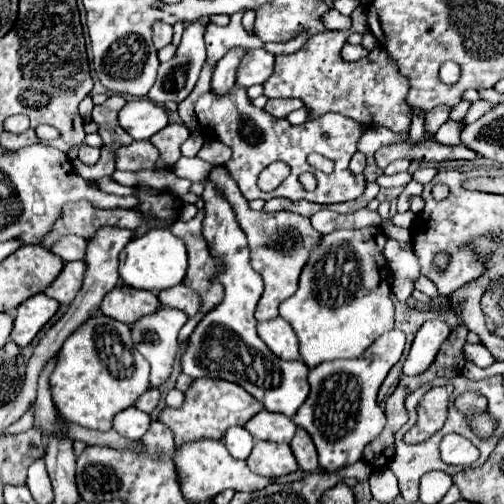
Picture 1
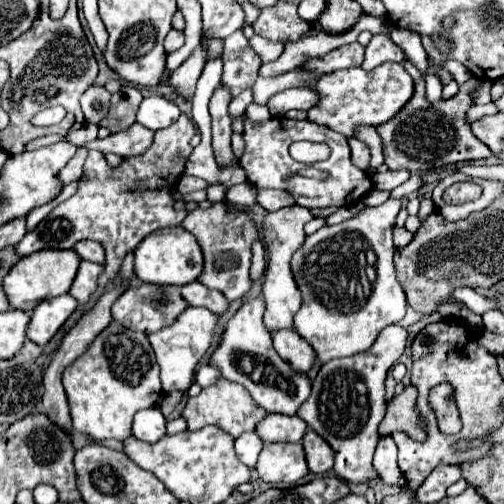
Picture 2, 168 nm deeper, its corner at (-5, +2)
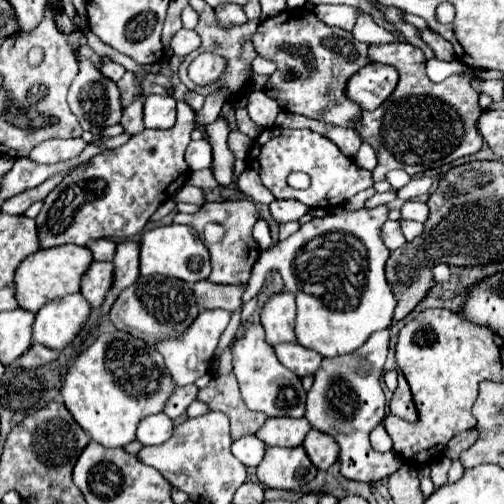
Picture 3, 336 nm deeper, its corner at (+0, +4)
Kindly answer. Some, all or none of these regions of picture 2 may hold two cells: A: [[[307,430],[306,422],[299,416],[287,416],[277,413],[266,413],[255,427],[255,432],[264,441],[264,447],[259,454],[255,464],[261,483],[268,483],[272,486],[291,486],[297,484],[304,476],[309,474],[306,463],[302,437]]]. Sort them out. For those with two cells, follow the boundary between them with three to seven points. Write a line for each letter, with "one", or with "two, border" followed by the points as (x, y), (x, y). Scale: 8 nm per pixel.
A: two, border (300, 441), (282, 441), (265, 443)

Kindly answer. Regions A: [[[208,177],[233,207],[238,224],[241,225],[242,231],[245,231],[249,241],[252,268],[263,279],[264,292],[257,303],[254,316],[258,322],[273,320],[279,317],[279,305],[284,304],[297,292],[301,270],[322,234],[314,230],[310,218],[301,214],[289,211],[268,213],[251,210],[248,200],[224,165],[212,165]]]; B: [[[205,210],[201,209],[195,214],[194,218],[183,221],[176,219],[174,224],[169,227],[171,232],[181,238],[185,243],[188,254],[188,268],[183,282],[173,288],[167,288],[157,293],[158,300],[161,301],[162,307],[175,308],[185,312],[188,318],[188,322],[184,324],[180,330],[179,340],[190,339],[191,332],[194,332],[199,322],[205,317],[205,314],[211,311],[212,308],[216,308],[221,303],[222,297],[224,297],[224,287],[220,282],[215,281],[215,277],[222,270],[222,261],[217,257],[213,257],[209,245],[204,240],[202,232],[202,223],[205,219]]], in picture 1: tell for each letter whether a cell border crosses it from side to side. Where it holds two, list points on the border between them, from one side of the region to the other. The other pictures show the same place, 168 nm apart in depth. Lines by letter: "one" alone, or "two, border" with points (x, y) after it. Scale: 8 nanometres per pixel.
A: one
B: two, border (181, 283), (191, 287), (201, 301), (199, 310), (190, 316)

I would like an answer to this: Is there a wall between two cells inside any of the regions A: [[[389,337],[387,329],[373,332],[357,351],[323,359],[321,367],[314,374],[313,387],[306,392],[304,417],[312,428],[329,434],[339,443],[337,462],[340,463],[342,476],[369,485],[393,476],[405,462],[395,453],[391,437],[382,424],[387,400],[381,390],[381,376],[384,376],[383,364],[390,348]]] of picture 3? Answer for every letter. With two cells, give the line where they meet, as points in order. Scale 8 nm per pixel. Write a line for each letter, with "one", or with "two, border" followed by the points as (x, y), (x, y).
A: two, border (381, 423), (369, 433), (369, 442), (377, 451), (393, 451)

